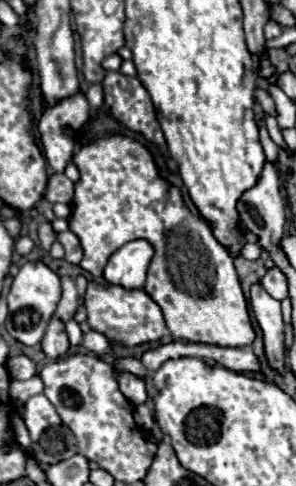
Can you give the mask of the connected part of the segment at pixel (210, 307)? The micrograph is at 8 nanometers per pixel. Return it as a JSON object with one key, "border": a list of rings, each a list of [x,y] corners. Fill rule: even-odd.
{"border":[[[106,134],[104,138],[96,140],[94,144],[90,146],[82,146],[76,154],[74,154],[74,160],[76,168],[80,170],[80,180],[74,184],[74,198],[72,198],[72,214],[70,214],[70,220],[68,220],[68,230],[72,234],[78,236],[80,244],[82,244],[82,260],[80,260],[80,268],[90,272],[94,276],[94,264],[106,264],[108,258],[120,248],[124,246],[126,242],[132,242],[132,240],[148,240],[152,246],[154,246],[154,256],[152,256],[152,262],[150,262],[150,268],[148,268],[148,278],[146,278],[146,284],[144,284],[144,290],[146,294],[150,294],[150,298],[162,308],[162,314],[164,314],[164,320],[166,320],[166,326],[172,334],[172,338],[176,340],[186,340],[186,342],[204,342],[204,344],[218,344],[218,346],[232,346],[232,348],[242,348],[242,346],[248,346],[254,342],[254,328],[250,324],[250,316],[248,316],[248,308],[246,308],[246,298],[244,298],[244,292],[240,288],[240,282],[238,282],[238,274],[234,270],[234,262],[232,258],[228,256],[226,248],[212,236],[212,230],[208,228],[206,222],[202,222],[200,218],[196,218],[188,206],[184,204],[184,198],[182,198],[182,192],[180,188],[176,188],[174,184],[170,184],[166,178],[160,176],[160,170],[154,162],[154,156],[152,152],[138,140],[130,138],[130,136],[124,136],[124,134]]]}

